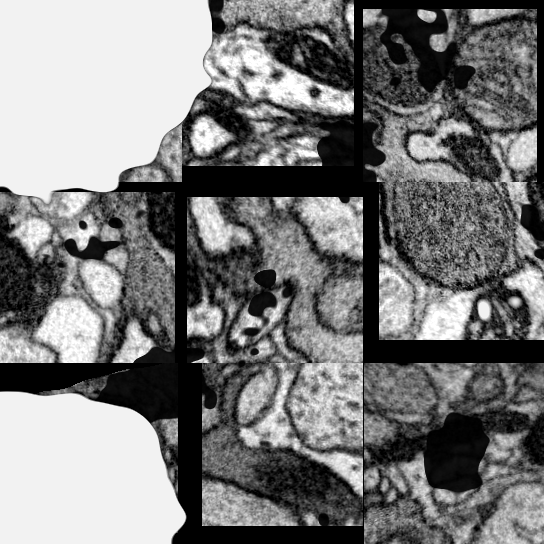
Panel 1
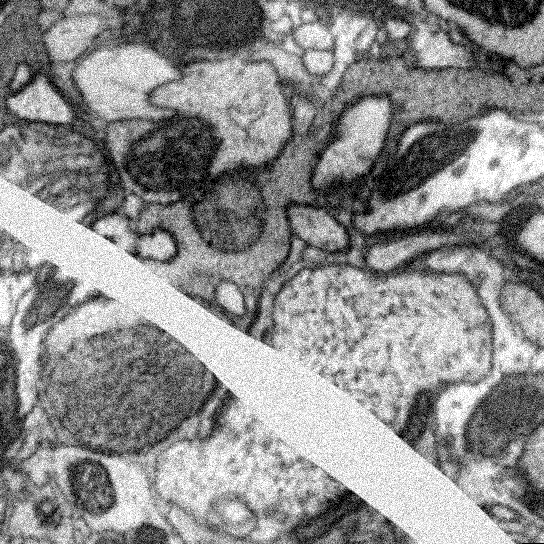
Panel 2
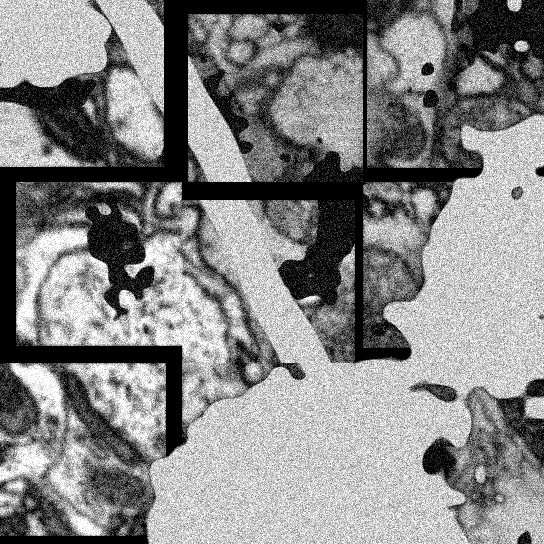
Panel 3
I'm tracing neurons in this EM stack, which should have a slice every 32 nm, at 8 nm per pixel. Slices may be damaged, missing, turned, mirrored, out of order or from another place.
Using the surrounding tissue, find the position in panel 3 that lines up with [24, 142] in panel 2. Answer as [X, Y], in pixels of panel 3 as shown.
[505, 116]

